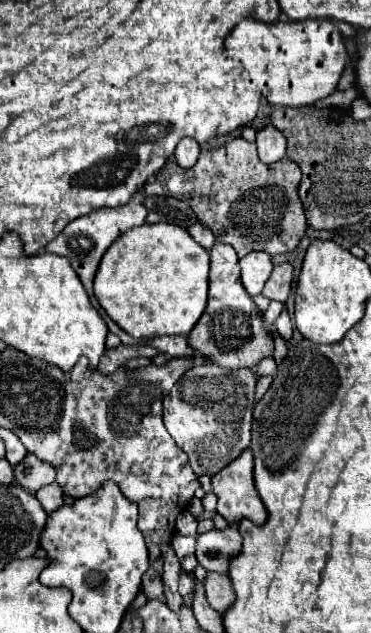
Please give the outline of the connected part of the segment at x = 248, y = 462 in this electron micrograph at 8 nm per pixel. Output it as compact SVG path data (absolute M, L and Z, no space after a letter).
M246 449L234 463L226 465L212 477L212 489L218 497L218 513L228 523L250 519L254 525L264 525L268 511L254 487L252 451Z

